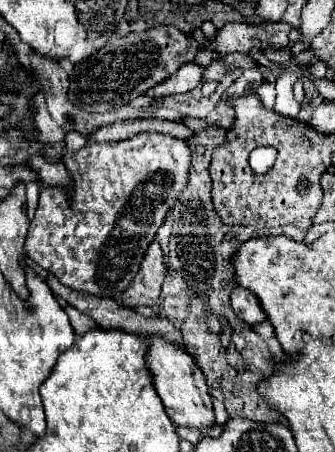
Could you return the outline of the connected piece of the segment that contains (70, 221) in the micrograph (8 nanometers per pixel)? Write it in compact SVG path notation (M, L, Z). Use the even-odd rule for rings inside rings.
M144 132L144 134L136 134L132 138L126 138L126 140L120 140L120 142L104 142L104 144L94 144L94 142L88 142L84 148L72 152L68 150L64 156L62 156L62 162L72 178L72 190L68 188L60 188L60 186L48 186L46 190L40 192L40 198L38 198L38 208L36 208L36 216L34 220L30 222L30 228L28 228L28 234L26 234L26 242L24 242L24 248L26 248L26 254L38 264L42 266L44 270L52 272L60 284L76 290L76 292L86 292L86 294L94 294L94 296L108 296L112 298L116 292L124 292L130 282L134 280L134 276L138 274L138 268L140 268L140 262L152 242L152 238L156 236L158 228L164 224L164 218L166 214L174 208L176 200L178 200L178 194L184 192L184 188L188 186L188 172L190 172L190 146L186 140L178 140L174 136L168 136L168 134L158 134L158 132Z

